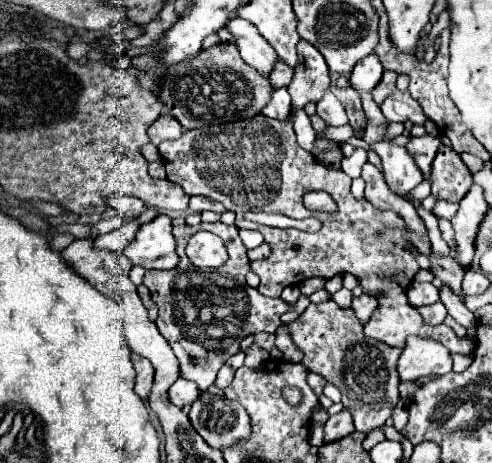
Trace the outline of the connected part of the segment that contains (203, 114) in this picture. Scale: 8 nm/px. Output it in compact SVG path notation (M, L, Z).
M220 43L210 49L202 49L200 55L172 67L172 71L164 75L158 101L172 113L172 117L178 119L184 129L198 129L252 119L268 105L270 95L270 81L240 59L238 47Z

